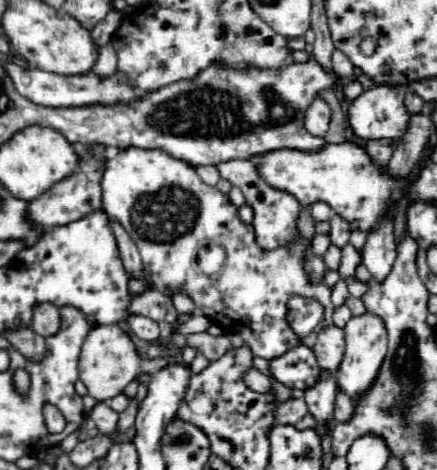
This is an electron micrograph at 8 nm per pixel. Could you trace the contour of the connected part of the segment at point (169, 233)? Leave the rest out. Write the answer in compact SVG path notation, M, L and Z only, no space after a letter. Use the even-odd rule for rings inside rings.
M121 148L113 159L107 159L107 167L103 180L100 181L100 187L102 187L102 209L108 216L114 217L136 243L142 265L150 273L156 290L171 296L171 293L180 285L184 289L184 294L191 297L199 312L209 317L213 326L222 328L225 336L229 333L241 335L253 355L269 360L298 345L312 348L319 331L333 325L332 289L323 282L311 284L307 272L303 270L305 246L301 242L295 242L290 248L281 246L272 252L263 251L255 241L253 225L244 223L237 208L229 201L228 195L219 192L217 186L205 185L199 179L197 171L185 161L177 161L169 153L163 153L161 149ZM199 239L219 241L219 245L223 243L225 259L219 271L208 275L197 267L195 245ZM292 295L314 299L324 308L323 318L307 337L299 337L287 321L287 313L289 313L287 302Z

